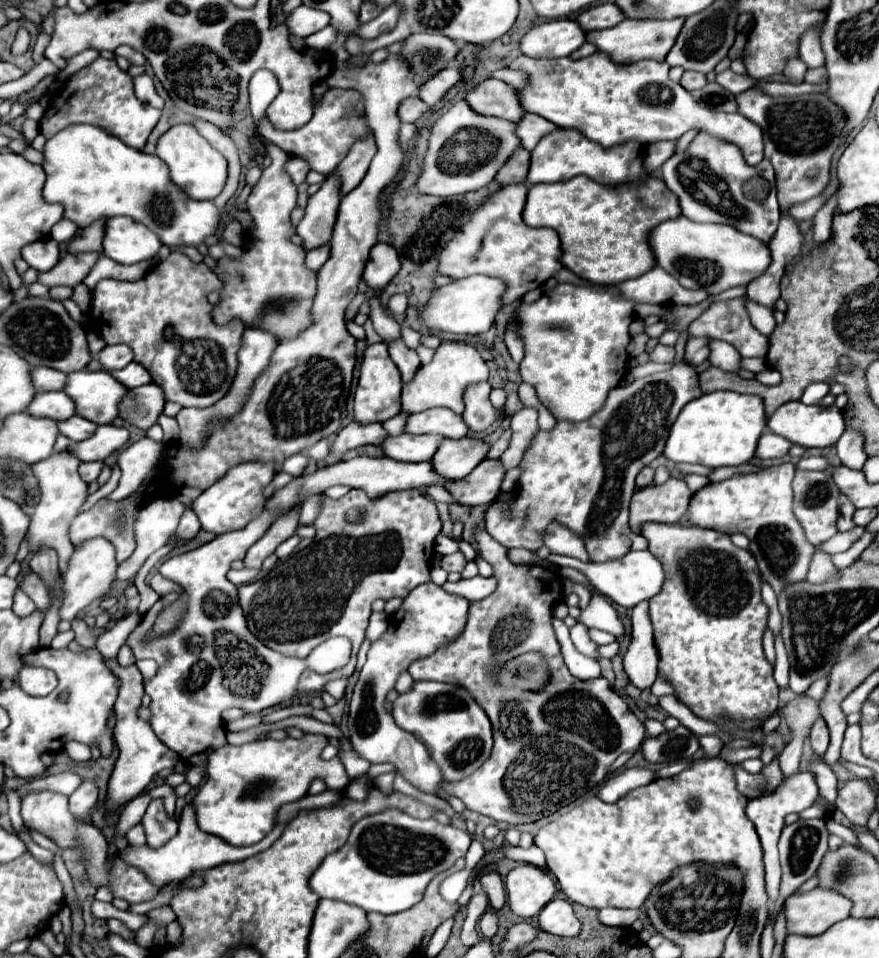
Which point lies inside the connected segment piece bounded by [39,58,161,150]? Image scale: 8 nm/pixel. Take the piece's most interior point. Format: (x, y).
(101, 94)

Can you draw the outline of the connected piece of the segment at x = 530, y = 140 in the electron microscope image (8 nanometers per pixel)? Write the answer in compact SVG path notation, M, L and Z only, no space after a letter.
M525 114L519 122L517 122L517 136L521 140L521 144L531 150L537 146L539 138L549 134L549 130L555 130L555 124L537 116L537 114Z

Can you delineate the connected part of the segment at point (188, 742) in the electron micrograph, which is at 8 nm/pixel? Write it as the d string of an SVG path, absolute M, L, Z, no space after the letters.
M267 508L267 510L263 510L263 514L259 518L255 518L241 530L221 534L201 548L167 558L159 566L159 574L163 574L165 578L169 578L173 582L179 582L179 586L185 588L187 610L175 630L147 640L161 610L165 610L167 606L171 606L175 602L175 594L167 594L153 604L153 608L141 618L139 626L131 632L126 640L128 646L133 646L135 658L151 658L157 662L157 674L145 682L145 694L151 696L153 716L149 722L153 726L153 732L161 738L163 744L167 744L173 752L179 754L181 760L185 760L191 766L205 764L207 756L213 750L227 744L226 731L222 727L221 719L221 713L225 708L237 706L237 708L243 708L247 713L255 713L267 710L271 706L279 706L295 696L297 680L299 680L301 672L307 668L305 660L287 658L287 656L281 656L281 654L269 650L247 630L243 610L237 602L237 586L231 584L225 576L231 570L231 562L243 560L247 550L267 532L267 528L273 524L273 520L277 516L279 516L277 510Z

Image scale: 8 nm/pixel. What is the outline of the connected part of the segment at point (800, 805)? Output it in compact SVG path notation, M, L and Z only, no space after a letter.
M799 772L793 778L787 778L785 784L781 782L779 788L771 794L771 796L763 796L763 798L753 798L747 804L747 816L749 820L755 824L757 834L761 838L761 846L763 846L763 862L765 862L765 882L767 882L767 894L769 900L773 902L779 894L779 880L781 880L781 868L779 868L779 854L777 854L777 840L783 828L783 816L791 814L791 812L803 812L805 808L809 808L811 804L815 804L815 800L819 798L819 792L815 788L815 778L809 772Z

